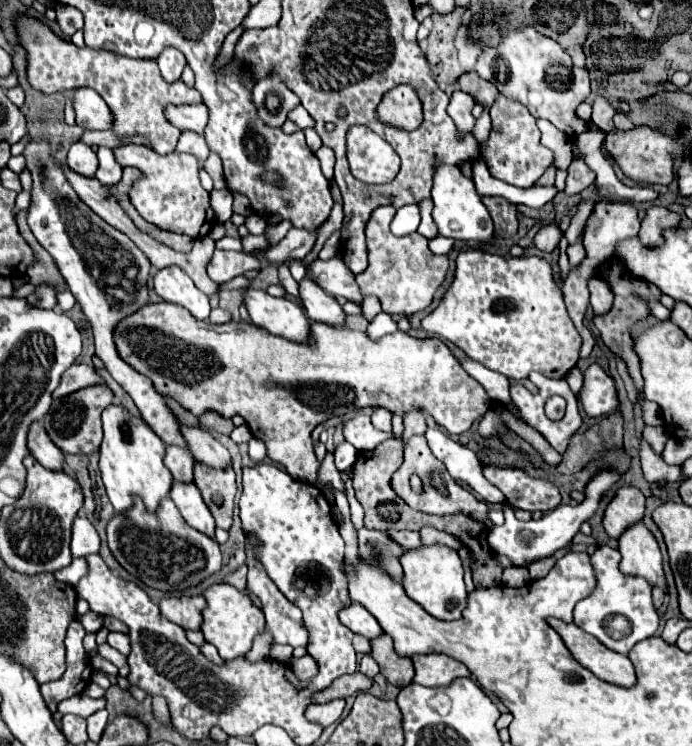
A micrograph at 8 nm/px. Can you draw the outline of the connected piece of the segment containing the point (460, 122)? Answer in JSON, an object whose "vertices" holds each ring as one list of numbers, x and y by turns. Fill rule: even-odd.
{"vertices":[[465,93,451,95,451,103,447,107,447,113,455,121,459,131,463,131,463,133,471,133,471,129,475,125,475,117,471,115,473,105,475,105,475,101]]}

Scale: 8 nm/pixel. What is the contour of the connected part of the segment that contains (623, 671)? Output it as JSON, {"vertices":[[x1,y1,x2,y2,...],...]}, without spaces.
{"vertices":[[547,617,545,621,559,633,573,657,583,667,591,669,593,675,623,687,631,687,635,683,635,671,627,655,607,649,601,641,579,629,575,623,563,623,555,617]]}

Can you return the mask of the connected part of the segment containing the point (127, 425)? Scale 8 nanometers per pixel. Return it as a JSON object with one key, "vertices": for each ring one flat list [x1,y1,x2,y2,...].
{"vertices":[[109,405,103,411,103,443,99,447,99,469,109,501,117,513,133,505,133,497,141,497,147,509,157,509,159,501,169,493,173,475,163,463,165,443,141,419,133,417,121,405]]}

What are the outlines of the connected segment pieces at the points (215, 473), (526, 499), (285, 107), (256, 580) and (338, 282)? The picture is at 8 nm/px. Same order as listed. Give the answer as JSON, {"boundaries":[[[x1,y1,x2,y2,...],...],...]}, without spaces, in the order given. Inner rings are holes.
{"boundaries":[[[195,463,195,483,215,517,217,527,229,531,233,521,236,495,236,475,231,467,211,469,205,463]],[[491,463,483,465,483,475,503,491,515,509,551,511,561,503,561,493,551,481,531,477,519,467,499,467]],[[277,73,261,79,253,87,255,105,259,107,259,117,269,127,281,127,287,119,287,113,299,105,299,97,281,81]],[[247,537,247,587,253,591,261,603,263,613,267,619,267,627,273,633,275,643,287,643,291,647,307,647,307,629,303,625,301,609,295,607,277,587,267,579,267,573,263,567,259,567,259,561,255,561,255,555,251,555,251,547,255,545,255,539]],[[333,257,333,259,327,259,327,261,317,259,317,261,311,263,309,271,311,271,311,279,321,289,325,289,329,295,345,297,347,301,353,301,353,303,363,303,355,275,343,263,341,257]]]}

